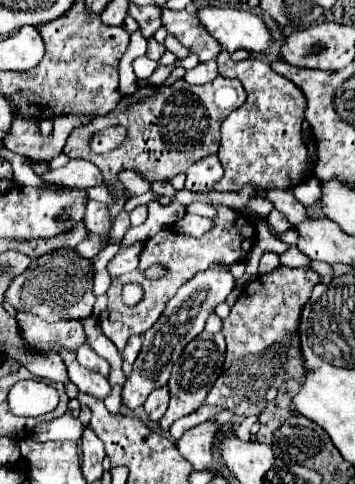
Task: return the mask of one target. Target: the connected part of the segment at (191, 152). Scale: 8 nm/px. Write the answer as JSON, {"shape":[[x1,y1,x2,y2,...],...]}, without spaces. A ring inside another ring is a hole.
{"shape":[[218,76,202,86,190,86,184,78,176,80,172,86,142,86,134,94,124,96,110,114,102,118,96,116,90,124,74,128,68,136,64,152,70,158,84,158,102,168,108,190,116,192,116,200,108,204,110,222,114,222,126,202,126,188,118,178,122,170,136,170,148,182,170,180,176,174,184,174,194,162,218,152,220,124,232,110,240,108,244,102,246,92,242,84,236,78,230,80,224,76],[118,124,128,130,126,142,108,154,94,154,88,146,90,136,106,126]]}

